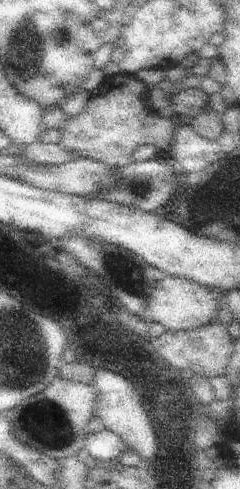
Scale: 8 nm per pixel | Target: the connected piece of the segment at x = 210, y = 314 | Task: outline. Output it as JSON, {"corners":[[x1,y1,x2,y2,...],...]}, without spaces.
{"corners":[[163,274,156,282,156,286,152,288,152,294,148,296,146,310,152,314,153,326,158,327,159,330,194,330,220,321,218,294,220,293,216,292,214,288,206,288,194,280]]}

